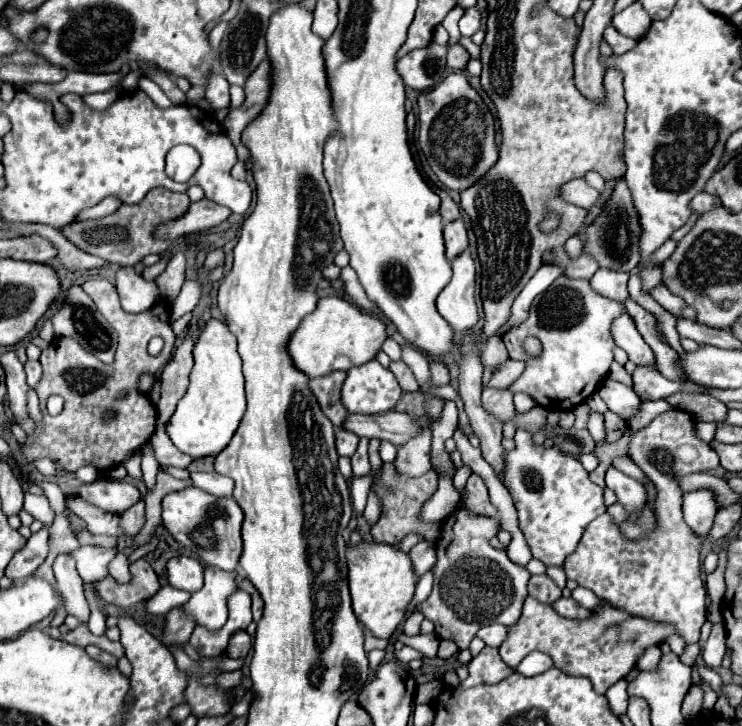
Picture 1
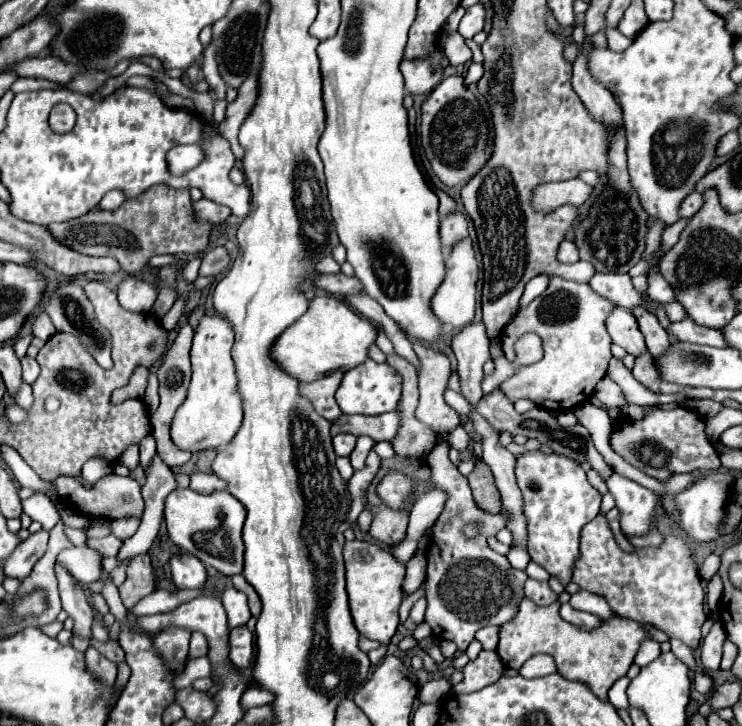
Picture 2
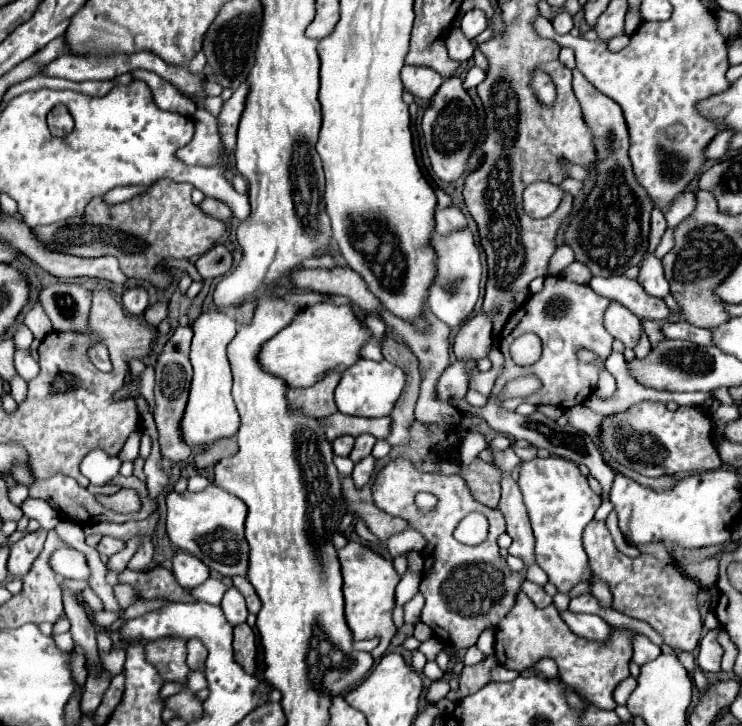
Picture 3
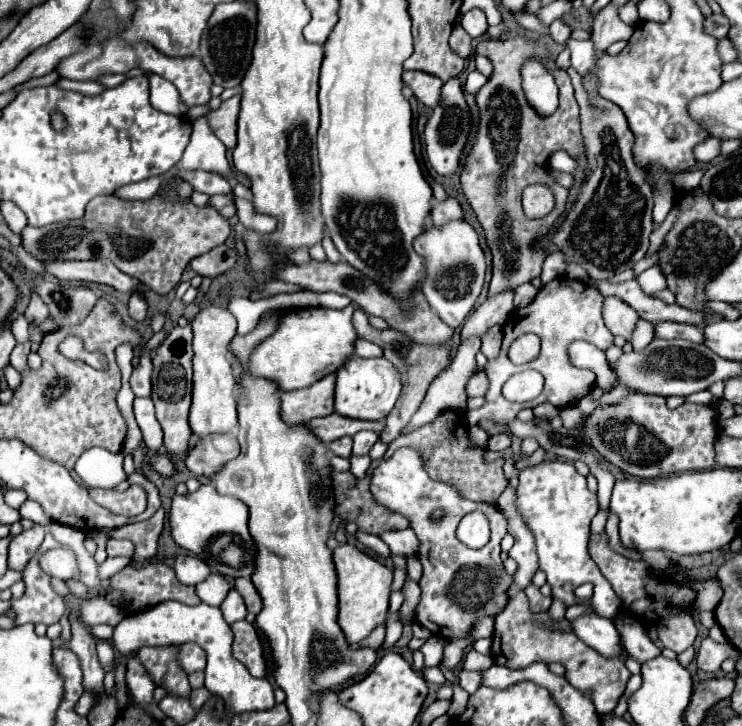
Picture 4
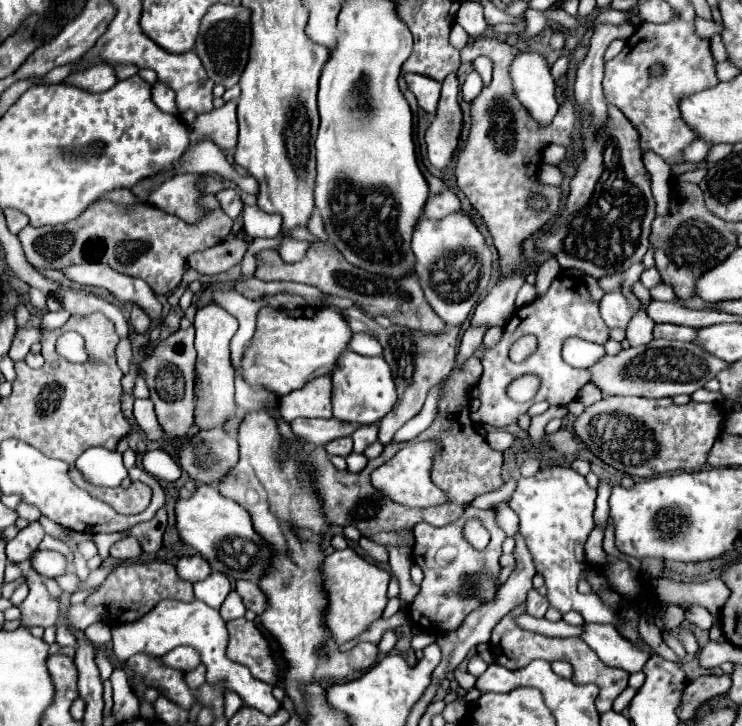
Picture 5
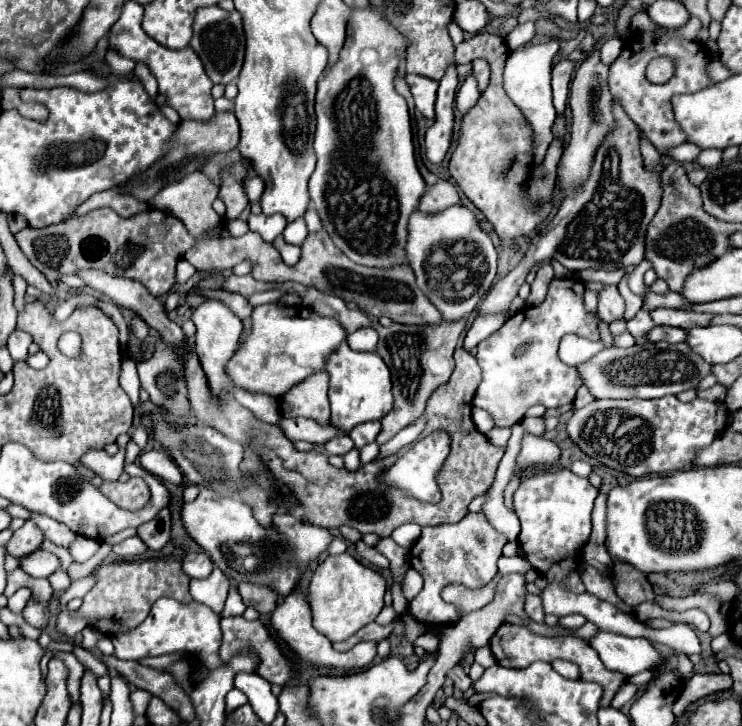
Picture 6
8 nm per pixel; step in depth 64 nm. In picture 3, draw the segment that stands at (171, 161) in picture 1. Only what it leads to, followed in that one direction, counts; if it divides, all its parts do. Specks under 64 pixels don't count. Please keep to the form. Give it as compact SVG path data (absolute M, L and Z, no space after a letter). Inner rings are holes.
M198 110L194 114L194 120L196 120L194 140L190 144L182 146L180 150L176 150L176 156L180 158L180 162L186 162L188 166L214 164L220 158L216 154L220 154L218 150L222 146L222 140L218 134L218 122L206 110Z

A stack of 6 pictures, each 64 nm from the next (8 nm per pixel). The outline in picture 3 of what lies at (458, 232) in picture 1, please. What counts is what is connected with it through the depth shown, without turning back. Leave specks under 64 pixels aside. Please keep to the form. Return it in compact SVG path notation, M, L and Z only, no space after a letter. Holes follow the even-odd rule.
M450 206L450 208L436 212L436 234L448 236L448 232L454 232L454 230L460 230L466 226L468 226L468 222L456 206Z

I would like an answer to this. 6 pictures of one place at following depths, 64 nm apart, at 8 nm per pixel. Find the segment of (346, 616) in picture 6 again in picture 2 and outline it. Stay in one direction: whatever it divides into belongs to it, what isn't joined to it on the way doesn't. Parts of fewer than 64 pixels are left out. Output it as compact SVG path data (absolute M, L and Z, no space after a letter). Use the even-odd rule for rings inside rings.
M354 540L344 544L346 562L346 590L350 596L350 612L358 632L370 640L378 640L380 646L368 653L372 665L377 665L385 657L388 642L398 628L398 608L406 598L402 590L406 564L396 560L388 548L370 544L364 540Z

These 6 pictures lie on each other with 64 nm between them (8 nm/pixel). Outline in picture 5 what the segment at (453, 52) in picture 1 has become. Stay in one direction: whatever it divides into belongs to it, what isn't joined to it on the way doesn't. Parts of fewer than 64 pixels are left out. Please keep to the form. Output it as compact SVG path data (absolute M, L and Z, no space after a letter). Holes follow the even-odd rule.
M454 24L452 26L452 32L450 32L450 44L458 50L462 50L466 44L470 42L470 36L464 32L464 28L460 28L460 24Z

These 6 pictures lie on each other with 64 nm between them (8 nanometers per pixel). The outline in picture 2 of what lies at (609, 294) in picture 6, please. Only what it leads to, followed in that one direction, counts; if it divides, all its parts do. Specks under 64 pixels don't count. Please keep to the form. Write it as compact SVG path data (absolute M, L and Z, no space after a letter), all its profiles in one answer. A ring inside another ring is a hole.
M614 308L614 312L608 316L608 334L612 338L614 344L622 346L628 354L632 354L634 358L648 352L646 344L644 344L644 336L638 330L638 322L632 316L630 310L624 308Z

